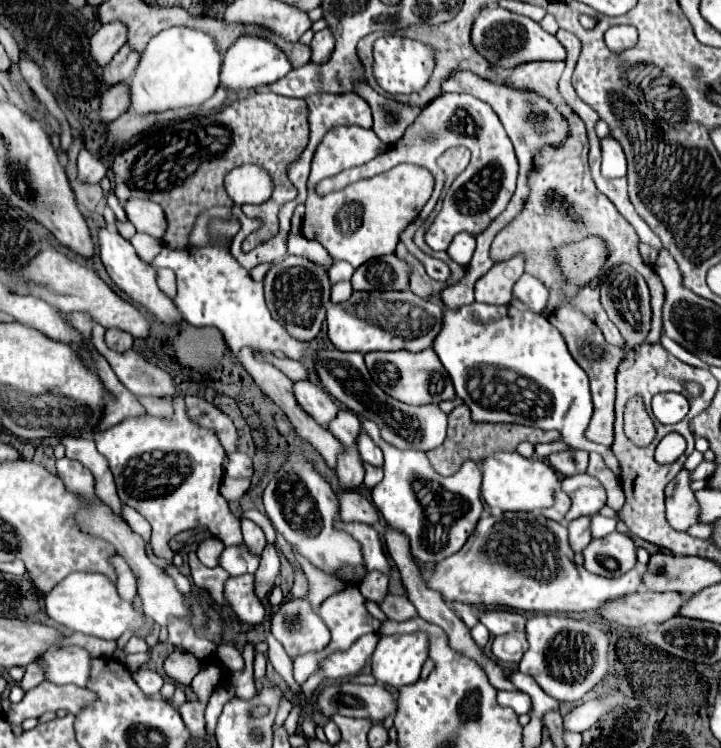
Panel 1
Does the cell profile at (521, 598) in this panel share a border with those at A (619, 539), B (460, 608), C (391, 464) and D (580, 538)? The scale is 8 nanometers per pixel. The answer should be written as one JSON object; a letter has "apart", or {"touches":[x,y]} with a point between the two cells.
{"A":{"touches":[630,569]},"B":{"touches":[465,603]},"C":{"touches":[463,544]},"D":{"touches":[567,540]}}

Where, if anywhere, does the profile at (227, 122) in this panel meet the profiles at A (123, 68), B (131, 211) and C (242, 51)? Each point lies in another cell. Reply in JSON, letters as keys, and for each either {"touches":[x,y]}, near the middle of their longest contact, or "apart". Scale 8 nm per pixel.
{"A":"apart","B":{"touches":[161,209]},"C":{"touches":[250,87]}}

